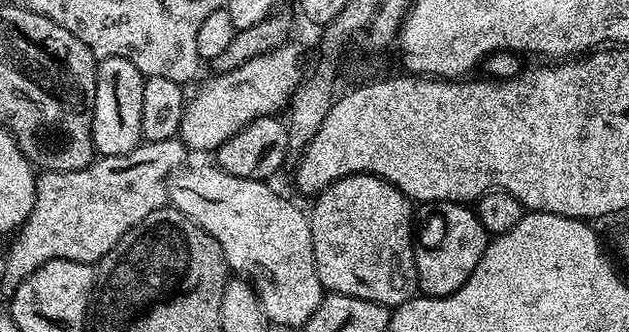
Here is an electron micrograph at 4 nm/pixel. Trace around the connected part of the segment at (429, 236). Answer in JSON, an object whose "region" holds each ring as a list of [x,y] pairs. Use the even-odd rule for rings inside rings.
{"region":[[[442,202],[438,213],[426,224],[426,229],[416,236],[416,274],[418,291],[424,296],[451,296],[476,270],[488,243],[488,233],[480,222],[477,211],[462,202]]]}

